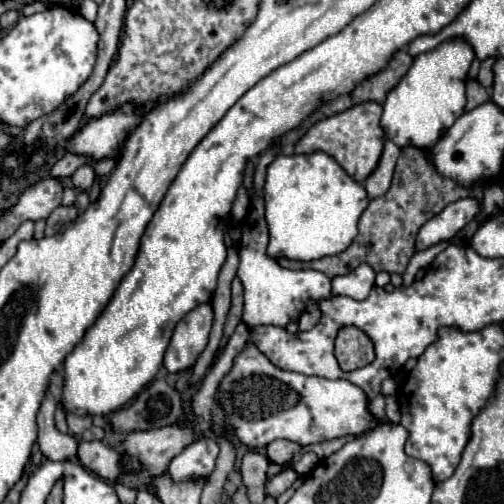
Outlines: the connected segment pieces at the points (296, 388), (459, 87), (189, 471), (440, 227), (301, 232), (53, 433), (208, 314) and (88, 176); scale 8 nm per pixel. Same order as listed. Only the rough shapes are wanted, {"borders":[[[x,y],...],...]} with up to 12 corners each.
{"borders":[[[252,342],[218,400],[250,448],[380,424],[356,384],[280,370]],[[460,38],[414,58],[380,126],[432,148],[464,114],[474,50]],[[204,436],[168,466],[174,480],[210,476],[216,440]],[[472,196],[448,204],[416,236],[416,250],[426,250],[454,236],[480,212]],[[324,152],[266,170],[270,258],[340,254],[368,206]],[[46,390],[38,444],[50,460],[74,460],[78,438],[54,428],[56,400]],[[212,306],[190,310],[174,328],[164,368],[192,368],[208,344]],[[82,164],[72,174],[76,190],[88,190],[94,182],[90,164]]]}

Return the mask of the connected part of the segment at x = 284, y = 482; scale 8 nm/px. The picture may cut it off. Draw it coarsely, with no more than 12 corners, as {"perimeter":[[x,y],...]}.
{"perimeter":[[292,468],[266,478],[266,494],[272,498],[294,484],[296,472]]}

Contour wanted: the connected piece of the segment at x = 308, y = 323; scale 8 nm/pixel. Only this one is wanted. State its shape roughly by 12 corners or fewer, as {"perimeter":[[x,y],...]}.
{"perimeter":[[310,302],[298,330],[310,330],[320,318],[320,308]]}

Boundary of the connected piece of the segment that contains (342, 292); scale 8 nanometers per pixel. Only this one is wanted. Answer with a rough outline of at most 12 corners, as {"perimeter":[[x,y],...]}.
{"perimeter":[[368,264],[332,278],[332,294],[364,300],[376,272]]}

